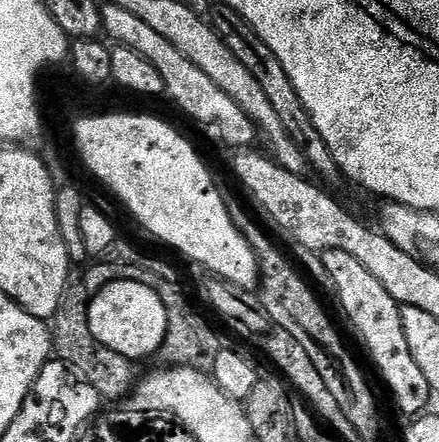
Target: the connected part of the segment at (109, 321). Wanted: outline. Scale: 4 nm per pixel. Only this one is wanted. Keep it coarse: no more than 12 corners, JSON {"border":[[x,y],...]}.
{"border":[[142,280],[88,302],[92,336],[131,360],[157,355],[168,306]]}

